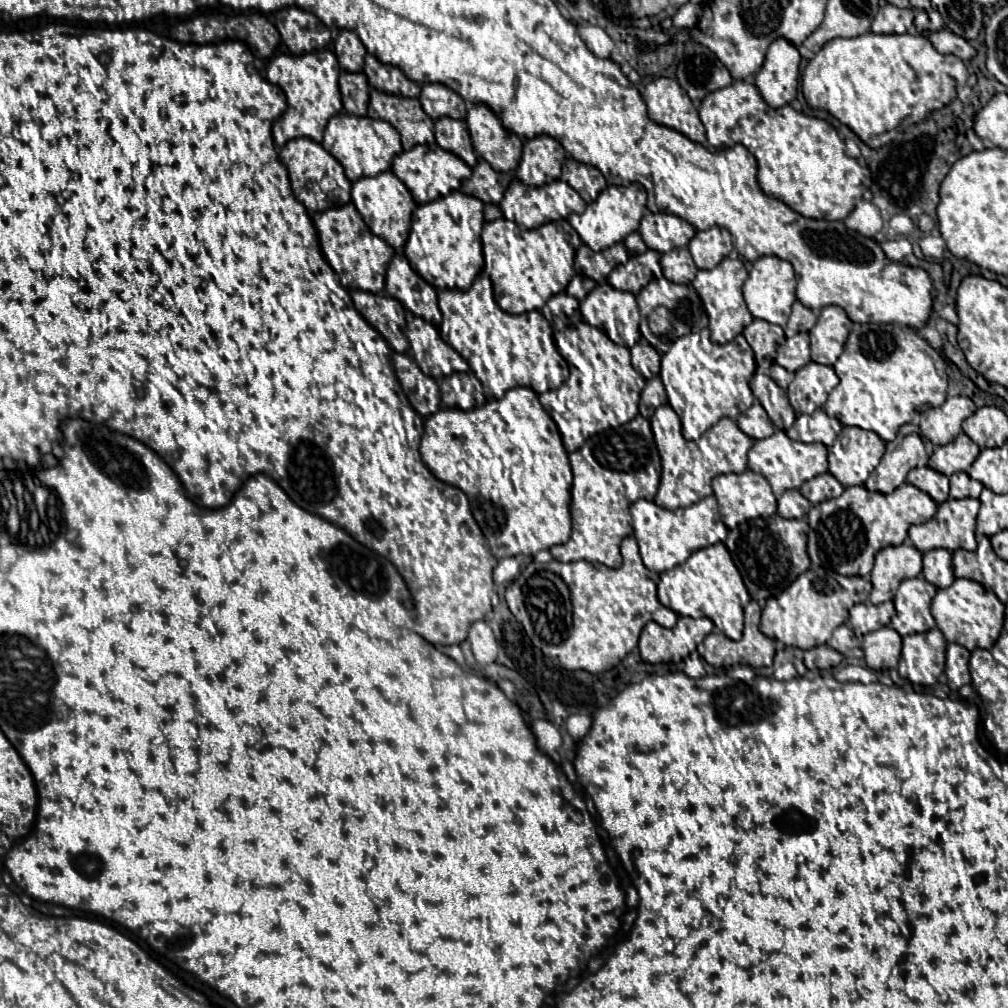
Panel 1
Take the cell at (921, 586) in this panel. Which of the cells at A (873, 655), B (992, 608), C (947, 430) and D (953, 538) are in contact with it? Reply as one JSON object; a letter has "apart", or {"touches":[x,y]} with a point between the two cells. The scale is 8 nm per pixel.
{"A":{"touches":[895,630]},"B":{"touches":[930,610]},"C":"apart","D":"apart"}

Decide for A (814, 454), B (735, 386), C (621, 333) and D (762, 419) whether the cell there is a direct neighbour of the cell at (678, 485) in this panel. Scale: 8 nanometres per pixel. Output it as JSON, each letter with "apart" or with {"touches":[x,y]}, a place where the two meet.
{"A":{"touches":[747,454]},"B":{"touches":[704,432]},"C":"apart","D":{"touches":[743,431]}}

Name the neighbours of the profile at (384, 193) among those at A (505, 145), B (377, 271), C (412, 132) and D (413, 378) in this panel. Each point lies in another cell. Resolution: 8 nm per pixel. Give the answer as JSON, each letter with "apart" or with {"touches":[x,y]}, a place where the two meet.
{"A":"apart","B":{"touches":[370,230]},"C":"apart","D":"apart"}

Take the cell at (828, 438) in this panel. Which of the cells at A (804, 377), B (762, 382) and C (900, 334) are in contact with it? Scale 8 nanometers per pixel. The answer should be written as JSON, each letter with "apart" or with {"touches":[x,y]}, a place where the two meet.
{"A":{"touches":[809,413]},"B":{"touches":[793,423]},"C":{"touches":[831,416]}}

